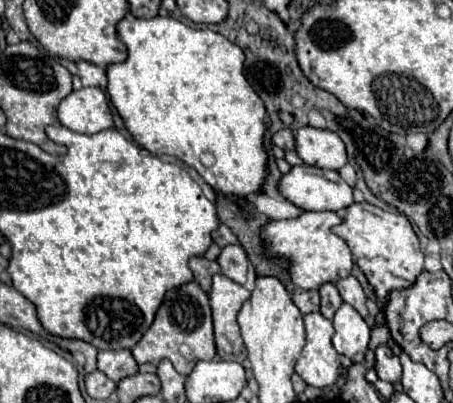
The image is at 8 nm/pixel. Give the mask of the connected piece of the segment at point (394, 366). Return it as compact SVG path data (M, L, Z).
M381 344L375 350L375 370L377 370L377 376L387 382L397 382L401 378L399 356L395 356L387 344Z

